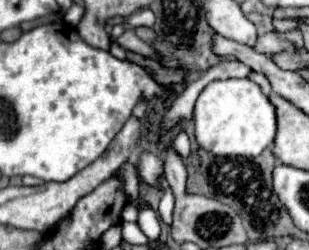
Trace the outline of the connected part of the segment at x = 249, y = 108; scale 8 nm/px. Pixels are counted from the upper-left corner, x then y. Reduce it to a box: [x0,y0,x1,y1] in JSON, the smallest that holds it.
[194,80,276,158]

